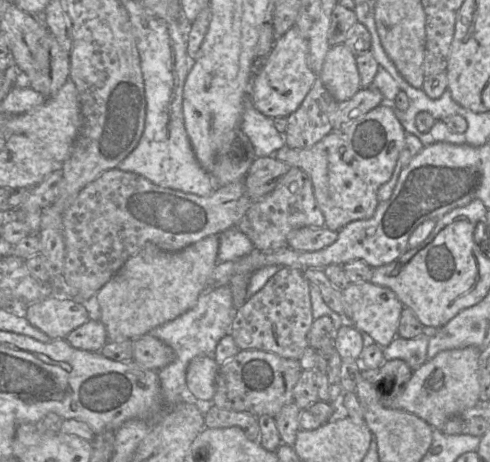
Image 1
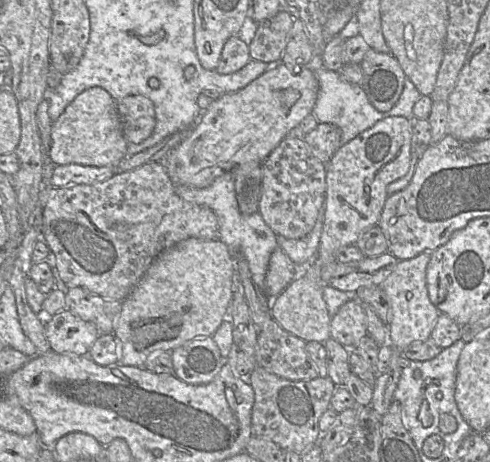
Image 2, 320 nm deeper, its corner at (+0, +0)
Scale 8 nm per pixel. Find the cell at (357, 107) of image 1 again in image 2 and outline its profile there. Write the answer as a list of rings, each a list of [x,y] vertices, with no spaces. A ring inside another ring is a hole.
[[[318,123],[318,125],[305,135],[312,154],[322,163],[326,164],[341,146],[341,130],[331,123]]]

